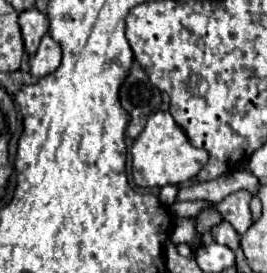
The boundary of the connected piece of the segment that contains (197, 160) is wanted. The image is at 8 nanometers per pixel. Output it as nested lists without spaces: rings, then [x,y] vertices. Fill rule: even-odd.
[[[155,112],[145,130],[135,138],[133,148],[133,180],[137,186],[165,186],[165,184],[181,184],[197,176],[197,172],[207,164],[209,154],[203,148],[195,148],[181,126],[173,120],[169,112]]]

